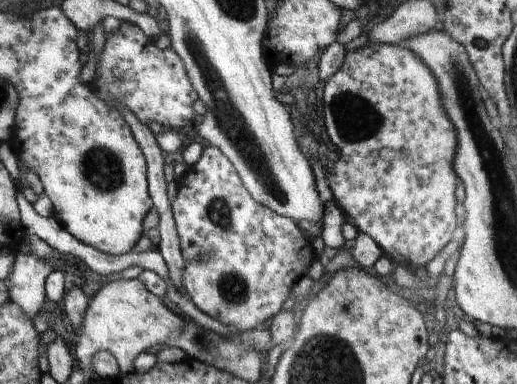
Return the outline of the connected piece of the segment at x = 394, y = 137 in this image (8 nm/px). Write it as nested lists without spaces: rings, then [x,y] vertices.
[[[358,41],[353,45],[347,47],[345,52],[344,61],[341,67],[334,73],[331,77],[326,79],[325,83],[325,105],[323,105],[323,115],[325,119],[325,125],[327,125],[327,133],[329,133],[329,137],[331,137],[331,141],[335,143],[337,147],[337,152],[339,154],[339,159],[335,163],[335,168],[333,171],[333,175],[328,175],[328,181],[333,193],[334,202],[338,205],[342,211],[353,219],[353,223],[355,223],[355,227],[359,229],[359,232],[366,233],[379,245],[383,254],[389,257],[396,265],[401,265],[401,267],[406,267],[407,269],[419,268],[427,265],[429,261],[433,261],[439,253],[441,253],[441,249],[445,249],[445,245],[452,241],[453,239],[453,231],[455,231],[455,227],[457,227],[457,213],[455,213],[455,207],[457,207],[457,197],[455,197],[455,189],[457,189],[457,185],[459,185],[459,179],[457,179],[457,175],[455,175],[455,171],[453,171],[453,159],[455,159],[455,149],[457,149],[457,133],[455,133],[455,127],[453,127],[453,123],[449,121],[449,117],[447,117],[447,113],[445,113],[445,109],[443,109],[443,105],[441,105],[441,94],[439,93],[439,87],[437,87],[437,81],[435,81],[435,77],[433,77],[433,73],[429,71],[429,67],[411,51],[411,49],[407,49],[402,44],[385,44],[379,42],[367,42],[364,44],[363,41]]]

